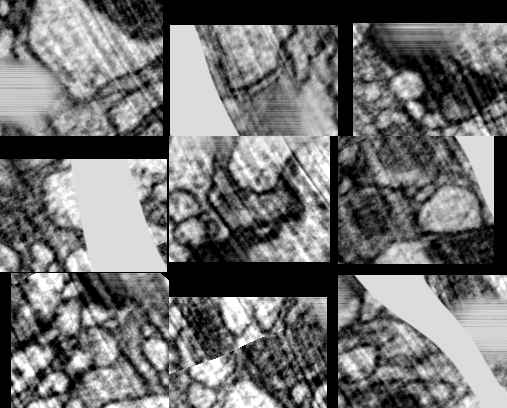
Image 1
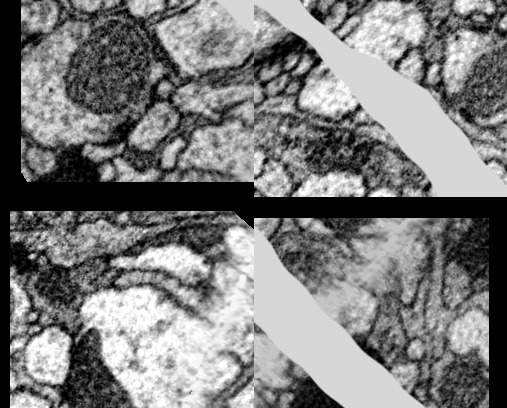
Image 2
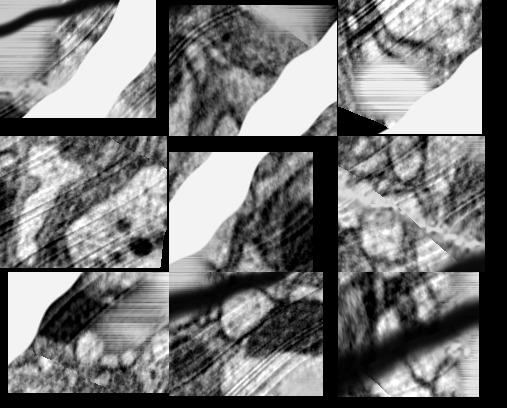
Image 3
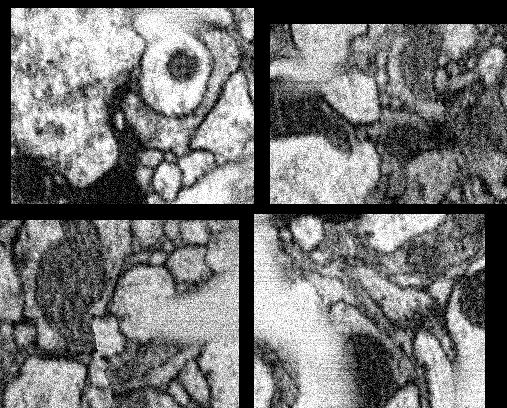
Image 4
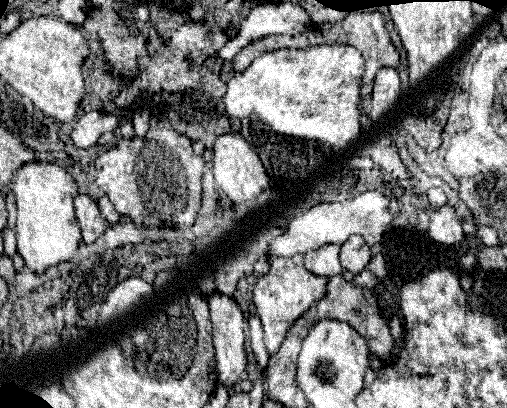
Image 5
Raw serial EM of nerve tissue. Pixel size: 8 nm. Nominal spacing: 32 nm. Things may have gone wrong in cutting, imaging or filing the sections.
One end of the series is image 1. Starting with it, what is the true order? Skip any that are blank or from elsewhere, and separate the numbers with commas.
1, 3, 2, 5, 4

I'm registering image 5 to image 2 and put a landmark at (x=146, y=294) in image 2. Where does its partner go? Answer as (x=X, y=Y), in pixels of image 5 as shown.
(x=271, y=62)

